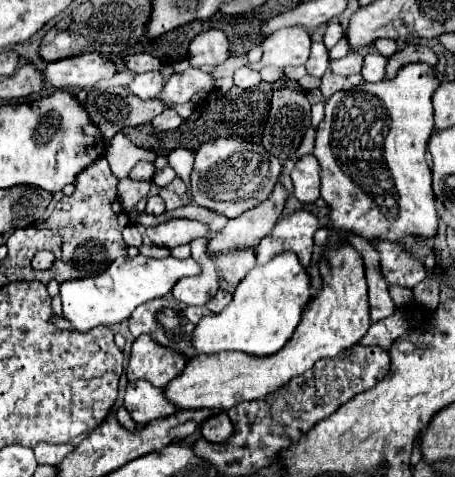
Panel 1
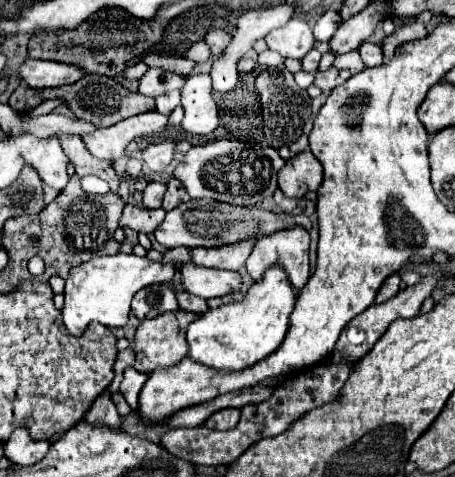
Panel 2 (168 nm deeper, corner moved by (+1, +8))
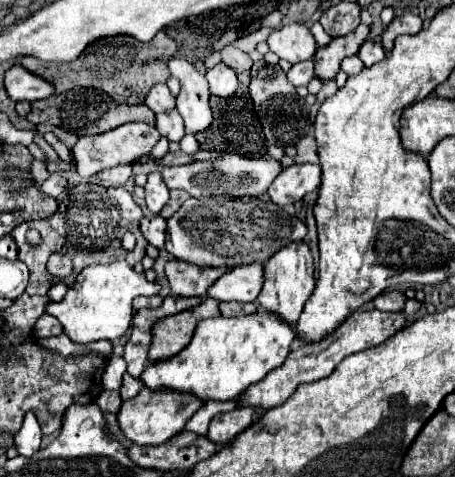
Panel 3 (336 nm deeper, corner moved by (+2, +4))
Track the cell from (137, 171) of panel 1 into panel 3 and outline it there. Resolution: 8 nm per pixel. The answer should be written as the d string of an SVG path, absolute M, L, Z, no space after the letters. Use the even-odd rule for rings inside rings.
M117 166L117 168L111 168L111 170L105 170L105 172L99 172L97 174L101 183L113 184L113 186L121 186L127 182L127 178L131 178L131 166Z

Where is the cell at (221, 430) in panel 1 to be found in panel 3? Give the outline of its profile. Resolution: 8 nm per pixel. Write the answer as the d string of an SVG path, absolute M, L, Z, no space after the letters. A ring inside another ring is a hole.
M241 406L241 408L233 410L233 412L217 414L217 416L211 420L207 438L213 440L213 444L217 444L217 446L229 444L239 432L243 432L243 430L253 422L255 412L257 412L257 410L255 410L253 406Z

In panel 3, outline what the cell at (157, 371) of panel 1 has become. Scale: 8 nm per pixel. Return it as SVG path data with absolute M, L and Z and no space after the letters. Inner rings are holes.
M205 298L199 306L191 310L159 320L153 326L153 344L149 350L149 360L157 362L157 360L165 360L181 352L189 344L199 320L221 316L219 304L221 304L219 300Z

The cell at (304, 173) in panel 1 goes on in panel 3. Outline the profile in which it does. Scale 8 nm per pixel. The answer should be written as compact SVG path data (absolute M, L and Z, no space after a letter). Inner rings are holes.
M293 164L273 180L267 194L277 206L289 206L299 202L305 194L313 192L319 184L321 184L319 164Z

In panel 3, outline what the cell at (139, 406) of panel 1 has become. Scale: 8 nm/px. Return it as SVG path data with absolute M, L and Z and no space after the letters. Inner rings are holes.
M125 374L119 392L121 392L121 398L123 398L123 400L129 400L129 398L133 398L141 388L143 388L143 382L141 382L141 380L137 380L137 378Z

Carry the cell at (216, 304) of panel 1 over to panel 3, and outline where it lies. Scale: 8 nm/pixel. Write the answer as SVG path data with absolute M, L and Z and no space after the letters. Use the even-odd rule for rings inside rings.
M223 302L221 304L223 316L249 316L255 314L255 304L243 304L243 302Z

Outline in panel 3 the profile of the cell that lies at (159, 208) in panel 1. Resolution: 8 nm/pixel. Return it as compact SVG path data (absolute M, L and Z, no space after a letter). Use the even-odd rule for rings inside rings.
M149 172L147 176L147 184L145 184L145 202L147 208L155 214L159 214L159 210L167 204L169 200L169 188L165 188L165 182L161 178L159 172Z

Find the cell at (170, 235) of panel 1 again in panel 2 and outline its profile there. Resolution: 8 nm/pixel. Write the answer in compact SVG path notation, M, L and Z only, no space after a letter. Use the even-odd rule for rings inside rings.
M210 198L202 200L190 200L186 204L176 206L170 210L164 218L164 222L156 228L154 238L164 246L164 248L174 248L174 246L186 246L186 248L212 248L212 246L224 246L224 244L234 244L252 236L268 236L272 232L292 228L296 224L302 224L306 230L310 230L310 220L306 216L294 216L294 214L272 214L268 210L258 210L258 208L242 208L242 206L230 206L224 202L216 202Z

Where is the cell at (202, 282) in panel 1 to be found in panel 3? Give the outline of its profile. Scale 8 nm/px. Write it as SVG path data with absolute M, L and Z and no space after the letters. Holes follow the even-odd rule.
M263 264L231 268L207 290L207 296L223 302L255 302L263 288L263 274Z

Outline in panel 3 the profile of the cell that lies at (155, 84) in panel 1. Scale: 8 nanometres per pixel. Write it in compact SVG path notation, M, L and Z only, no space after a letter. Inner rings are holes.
M157 84L149 90L147 98L145 98L145 104L155 112L155 114L161 114L161 112L169 112L175 108L175 96L169 92L167 84Z

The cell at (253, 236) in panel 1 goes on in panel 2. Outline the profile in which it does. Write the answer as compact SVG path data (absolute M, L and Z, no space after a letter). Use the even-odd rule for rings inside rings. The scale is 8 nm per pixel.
M244 240L242 244L226 244L226 248L192 248L192 262L208 268L238 270L250 256L256 240Z

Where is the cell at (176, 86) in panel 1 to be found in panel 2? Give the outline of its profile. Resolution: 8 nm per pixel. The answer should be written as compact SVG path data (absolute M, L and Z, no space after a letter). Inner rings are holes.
M174 90L170 94L162 94L156 98L156 110L162 114L170 114L180 104L180 90Z

